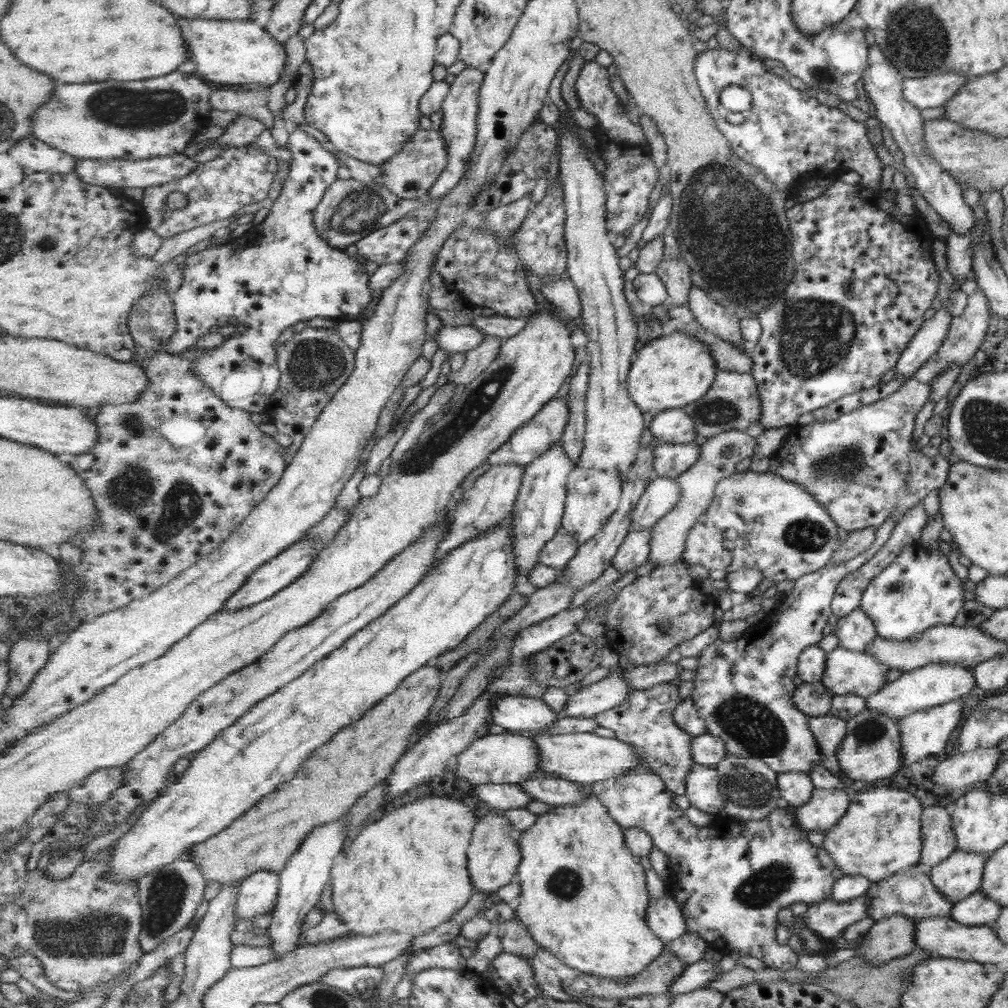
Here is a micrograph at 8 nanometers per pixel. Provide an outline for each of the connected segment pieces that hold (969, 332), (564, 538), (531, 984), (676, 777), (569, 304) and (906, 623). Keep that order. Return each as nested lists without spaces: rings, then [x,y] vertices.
[[[976,289],[973,294],[966,298],[966,306],[962,314],[951,317],[947,334],[937,351],[915,370],[912,377],[919,382],[929,384],[937,374],[945,372],[949,366],[963,366],[975,354],[976,348],[979,348],[983,334],[987,330],[987,324],[989,324],[990,313],[990,308],[987,306],[987,297],[983,295],[981,290]]]
[[[557,533],[556,538],[547,543],[547,546],[542,551],[540,564],[545,564],[563,572],[579,553],[581,545],[576,540],[576,537],[571,534]]]
[[[503,951],[493,959],[492,967],[501,979],[507,981],[511,993],[521,995],[526,1000],[544,995],[536,980],[536,971],[531,960],[525,955]]]
[[[661,683],[650,689],[635,689],[625,704],[593,716],[599,726],[613,730],[619,740],[635,745],[643,764],[666,783],[669,791],[679,796],[686,794],[687,778],[695,764],[691,759],[691,733],[681,729],[673,717],[675,708],[683,701],[678,685]]]
[[[564,279],[548,284],[542,284],[542,294],[546,301],[558,308],[562,316],[577,318],[583,313],[583,302],[579,297],[578,289],[571,279]]]
[[[915,542],[903,546],[895,559],[869,580],[858,608],[871,619],[878,638],[906,642],[918,638],[930,627],[951,625],[965,602],[963,594],[963,583],[953,574],[948,554],[939,549],[930,552]]]

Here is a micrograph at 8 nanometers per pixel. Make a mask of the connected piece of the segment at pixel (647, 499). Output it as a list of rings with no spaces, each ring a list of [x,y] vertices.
[[[656,476],[644,492],[634,513],[634,530],[646,530],[655,527],[661,518],[666,517],[683,499],[683,490],[679,479]]]

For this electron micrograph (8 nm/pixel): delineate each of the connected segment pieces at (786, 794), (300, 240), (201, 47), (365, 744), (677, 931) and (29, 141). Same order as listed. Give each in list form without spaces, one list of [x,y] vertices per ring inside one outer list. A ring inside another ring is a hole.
[[[777,773],[776,784],[779,796],[795,807],[807,802],[814,789],[807,773]]]
[[[291,124],[291,140],[287,149],[293,160],[290,164],[289,178],[283,186],[281,195],[273,202],[266,218],[257,225],[235,233],[229,242],[217,248],[207,248],[193,253],[183,265],[183,282],[178,290],[171,295],[178,318],[178,329],[171,342],[166,344],[168,354],[183,352],[195,347],[199,338],[209,334],[218,327],[243,324],[246,330],[241,334],[233,334],[215,348],[205,349],[203,354],[193,358],[193,371],[199,375],[215,393],[229,406],[261,414],[266,408],[267,398],[273,396],[279,388],[281,372],[278,367],[279,336],[285,328],[291,328],[296,322],[307,322],[316,316],[335,321],[368,320],[369,304],[373,302],[373,290],[369,288],[369,272],[361,262],[351,258],[345,250],[332,247],[323,239],[315,225],[317,206],[321,204],[327,188],[338,178],[341,162],[327,152],[314,137],[299,130],[298,124]]]
[[[181,18],[180,26],[183,29],[184,38],[190,47],[191,62],[196,66],[195,75],[203,80],[206,79],[220,85],[233,85],[235,87],[241,85],[260,85],[269,89],[284,78],[287,62],[289,61],[286,44],[276,40],[268,30],[265,30],[264,26],[251,21],[185,18]]]
[[[432,663],[411,674],[394,693],[368,710],[361,720],[339,730],[331,741],[315,750],[293,781],[279,786],[274,793],[268,794],[222,833],[195,845],[187,858],[199,863],[207,882],[218,881],[222,885],[231,885],[260,870],[280,873],[311,832],[347,815],[360,798],[365,797],[371,789],[391,776],[395,764],[408,750],[411,735],[418,730],[420,723],[434,708],[442,688],[441,679],[442,673]]]
[[[666,894],[658,900],[652,900],[650,909],[647,910],[649,926],[666,943],[687,933],[687,919],[680,908],[677,899]]]
[[[33,134],[23,138],[9,154],[15,157],[22,170],[28,172],[69,174],[77,168],[76,156],[52,148]]]

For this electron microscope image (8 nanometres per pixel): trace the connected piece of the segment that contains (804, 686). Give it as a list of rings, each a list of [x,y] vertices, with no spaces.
[[[801,683],[795,686],[791,701],[800,713],[808,717],[829,715],[829,702],[833,693],[823,683]]]

